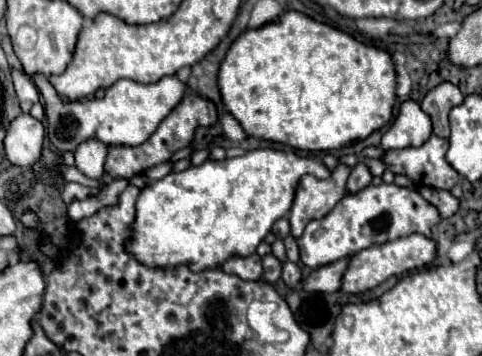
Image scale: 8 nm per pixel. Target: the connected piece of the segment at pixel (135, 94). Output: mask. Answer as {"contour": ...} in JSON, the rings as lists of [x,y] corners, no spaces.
{"contour":[[[35,73],[31,75],[31,79],[47,103],[45,113],[49,121],[49,141],[59,151],[75,151],[77,145],[89,137],[95,137],[105,145],[141,145],[157,129],[157,125],[181,103],[187,91],[187,83],[177,75],[163,77],[159,83],[151,85],[143,85],[131,79],[119,79],[107,89],[103,99],[63,101],[45,75]]]}

